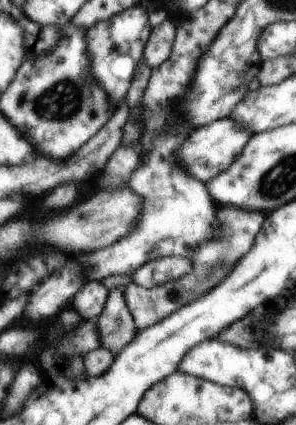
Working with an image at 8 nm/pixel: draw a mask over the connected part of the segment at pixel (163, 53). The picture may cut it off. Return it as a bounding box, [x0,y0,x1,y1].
[144,18,178,70]

